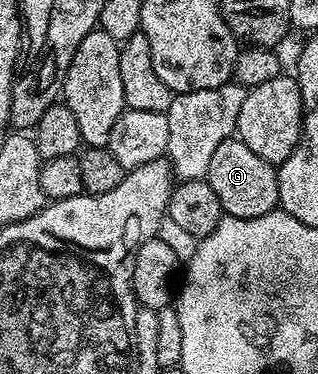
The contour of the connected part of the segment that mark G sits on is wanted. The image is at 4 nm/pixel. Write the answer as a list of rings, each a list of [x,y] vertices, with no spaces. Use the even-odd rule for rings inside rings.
[[[237,137],[225,139],[216,145],[212,161],[208,161],[205,180],[212,185],[216,197],[220,197],[223,212],[237,219],[267,215],[279,206],[275,164],[264,161],[264,157],[256,157],[256,153],[252,153],[252,149],[248,149],[248,145],[244,145]]]

